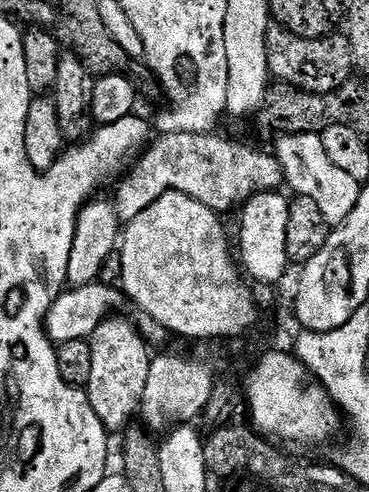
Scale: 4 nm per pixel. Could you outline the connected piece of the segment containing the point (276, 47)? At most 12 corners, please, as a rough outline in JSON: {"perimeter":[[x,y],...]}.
{"perimeter":[[268,29],[273,80],[331,96],[353,78],[352,40]]}

